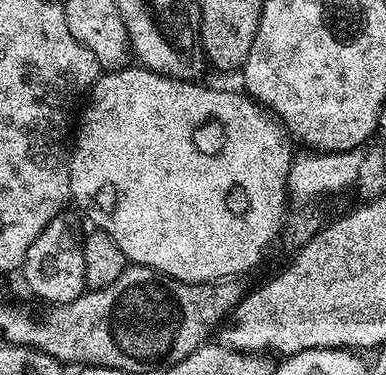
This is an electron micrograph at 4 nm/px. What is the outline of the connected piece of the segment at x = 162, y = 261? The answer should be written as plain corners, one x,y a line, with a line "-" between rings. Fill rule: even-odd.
135,67
105,71
90,89
88,109
84,112
80,133
74,136
76,149
73,147
70,152
68,173
72,183
72,200
84,207
85,214
96,223
93,225
99,231
114,238
124,257
132,264
141,264
187,284
215,284
222,280
244,278
240,276
254,271
263,262
268,247
275,240
279,241
284,231
284,216
290,211
285,201
285,169
288,155
294,152
293,141
279,119
243,91
223,92
220,88
203,88
200,82
174,80
146,67

